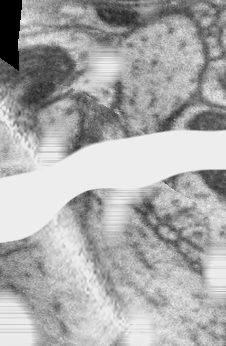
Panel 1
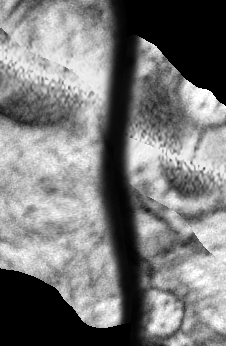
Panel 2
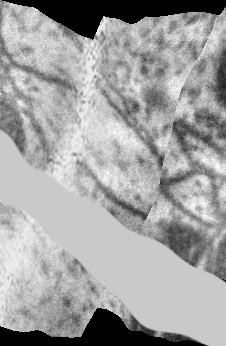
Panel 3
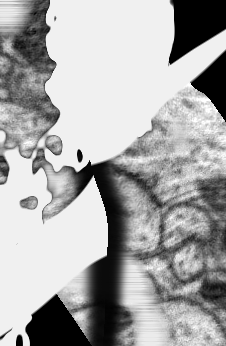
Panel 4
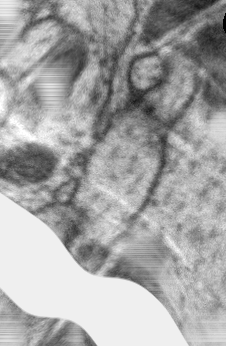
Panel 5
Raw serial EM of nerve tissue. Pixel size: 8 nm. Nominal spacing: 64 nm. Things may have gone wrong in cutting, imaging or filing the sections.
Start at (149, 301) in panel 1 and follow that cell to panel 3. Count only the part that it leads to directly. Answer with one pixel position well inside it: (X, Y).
(125, 164)

